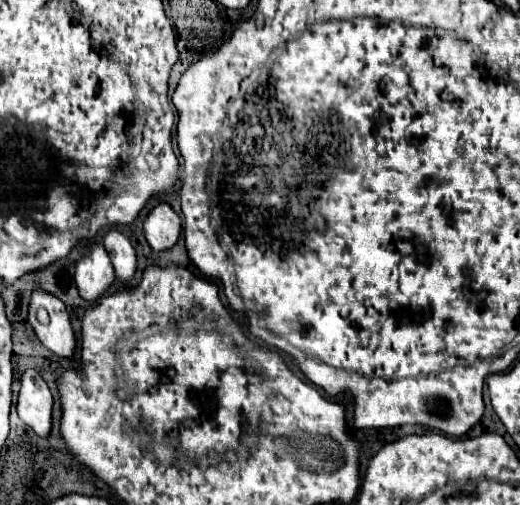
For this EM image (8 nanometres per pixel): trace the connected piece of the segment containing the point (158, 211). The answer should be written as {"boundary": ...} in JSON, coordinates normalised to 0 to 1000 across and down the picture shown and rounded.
{"boundary":[[[306,398],[279,430],[275,457],[287,485],[298,497],[313,497],[340,481],[344,461],[348,461],[348,434],[325,402]]]}

